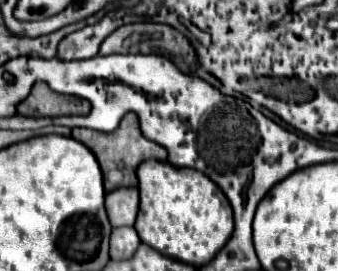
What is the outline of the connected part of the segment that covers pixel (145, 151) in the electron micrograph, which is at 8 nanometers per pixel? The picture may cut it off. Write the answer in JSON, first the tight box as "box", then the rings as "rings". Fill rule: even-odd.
{"box":[71,113,167,191],"rings":[[[127,113],[123,117],[121,125],[113,133],[101,133],[101,131],[93,131],[93,129],[73,129],[71,137],[81,141],[95,153],[99,165],[103,167],[105,191],[113,191],[119,187],[137,187],[135,171],[137,171],[139,163],[143,163],[147,157],[157,159],[157,161],[167,161],[167,151],[161,145],[143,137],[143,133],[139,129],[139,119],[135,113]]]}

